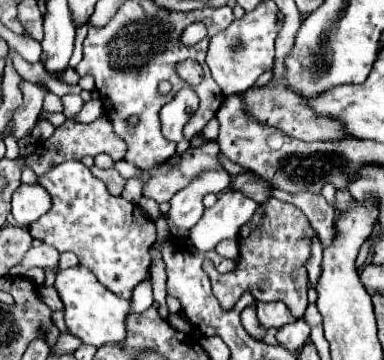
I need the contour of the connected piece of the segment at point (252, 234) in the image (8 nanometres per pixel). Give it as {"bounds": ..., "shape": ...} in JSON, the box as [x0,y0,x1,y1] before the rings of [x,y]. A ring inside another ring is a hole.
{"bounds":[203,197,316,319],"shape":[[[274,197],[258,205],[254,217],[238,233],[240,257],[236,269],[221,274],[216,271],[209,259],[203,262],[203,269],[211,281],[212,292],[220,301],[220,305],[224,309],[232,309],[238,297],[244,291],[250,291],[256,301],[284,301],[290,307],[292,315],[300,319],[308,305],[306,261],[310,257],[310,245],[314,235],[316,235],[314,229],[310,227],[306,215],[298,207],[290,203],[282,203]]]}

